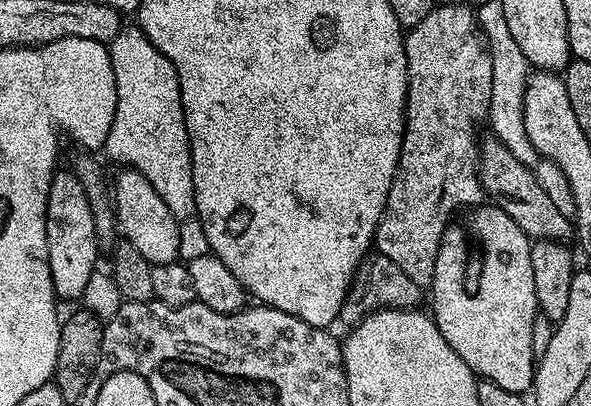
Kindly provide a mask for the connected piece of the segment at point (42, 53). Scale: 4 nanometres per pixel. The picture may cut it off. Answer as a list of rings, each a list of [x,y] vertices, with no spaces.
[[[72,36],[51,39],[43,45],[19,46],[16,55],[22,61],[40,59],[42,67],[52,67],[51,77],[60,77],[60,109],[55,126],[81,143],[85,152],[99,152],[110,133],[116,108],[114,69],[108,47],[93,39]]]

